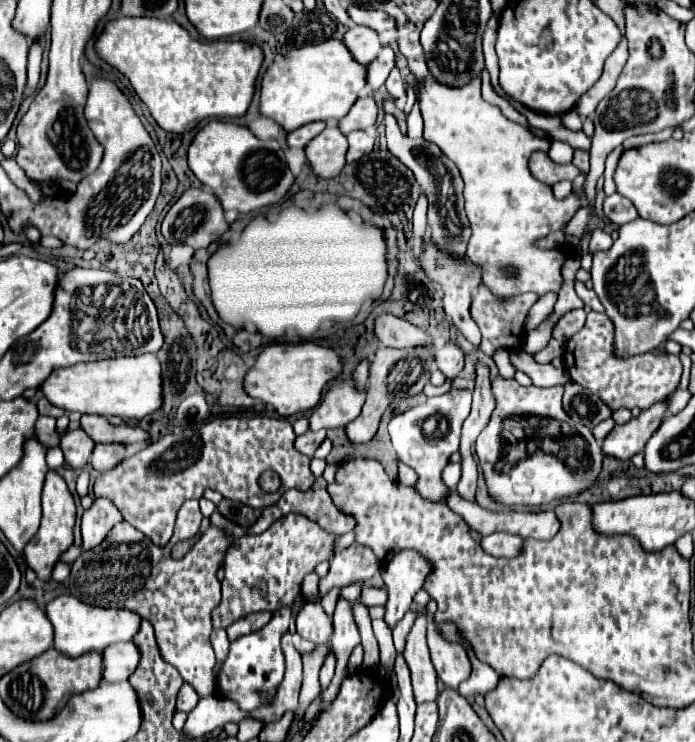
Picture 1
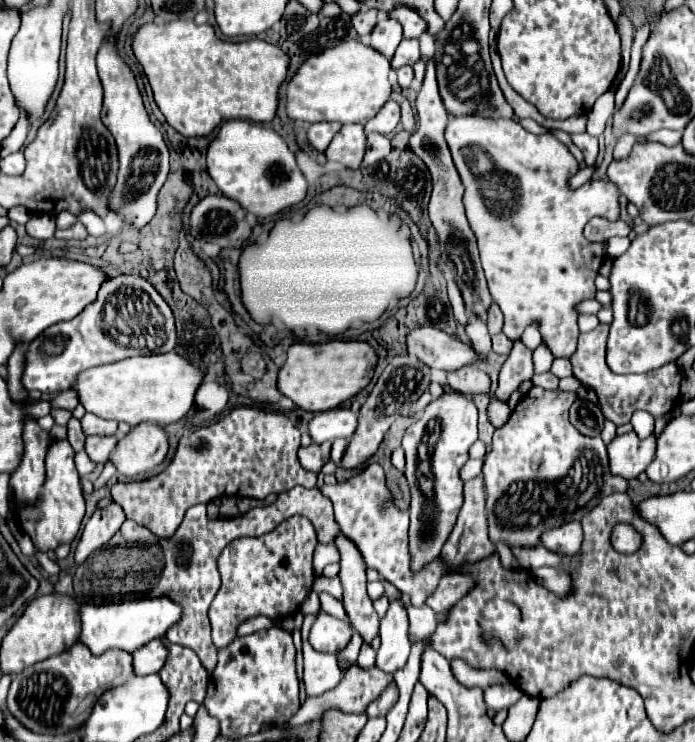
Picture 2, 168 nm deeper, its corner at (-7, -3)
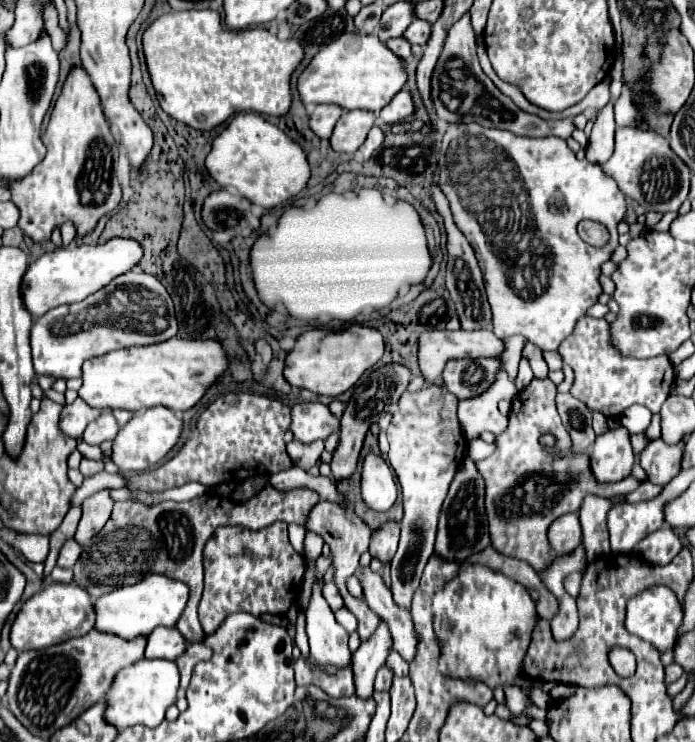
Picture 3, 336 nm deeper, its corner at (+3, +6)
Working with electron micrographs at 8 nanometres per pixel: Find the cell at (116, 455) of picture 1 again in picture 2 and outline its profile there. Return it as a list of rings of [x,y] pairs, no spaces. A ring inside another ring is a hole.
[[[138,424],[118,440],[110,462],[124,476],[136,478],[156,468],[168,452],[168,438],[156,424]]]

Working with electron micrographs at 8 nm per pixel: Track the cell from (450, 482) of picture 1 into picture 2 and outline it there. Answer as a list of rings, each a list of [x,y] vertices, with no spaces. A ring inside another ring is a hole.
[[[468,460],[464,466],[462,466],[462,470],[460,470],[460,478],[462,478],[462,482],[468,482],[468,480],[472,480],[474,476],[478,476],[480,472],[482,472],[482,460]]]

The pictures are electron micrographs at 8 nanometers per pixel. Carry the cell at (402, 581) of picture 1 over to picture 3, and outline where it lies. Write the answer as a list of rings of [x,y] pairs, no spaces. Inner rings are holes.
[[[380,623],[372,639],[368,639],[368,643],[362,643],[352,653],[352,673],[354,673],[356,697],[360,699],[372,697],[376,671],[384,665],[390,653],[390,647],[392,647],[392,641],[390,641],[388,629],[384,627],[384,623]]]

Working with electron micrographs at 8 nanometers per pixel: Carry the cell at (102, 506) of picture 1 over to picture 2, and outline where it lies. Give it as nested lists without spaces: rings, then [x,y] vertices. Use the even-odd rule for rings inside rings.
[[[108,504],[106,508],[96,510],[86,522],[82,538],[76,546],[74,552],[76,564],[82,564],[82,560],[86,560],[96,548],[104,546],[120,530],[124,520],[126,520],[124,510],[118,504]]]

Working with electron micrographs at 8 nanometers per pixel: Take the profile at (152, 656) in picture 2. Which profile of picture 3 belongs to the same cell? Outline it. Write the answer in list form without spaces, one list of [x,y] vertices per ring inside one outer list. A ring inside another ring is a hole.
[[[158,627],[148,635],[148,647],[146,657],[148,659],[176,659],[182,653],[186,653],[186,647],[190,645],[184,635],[176,627]]]

